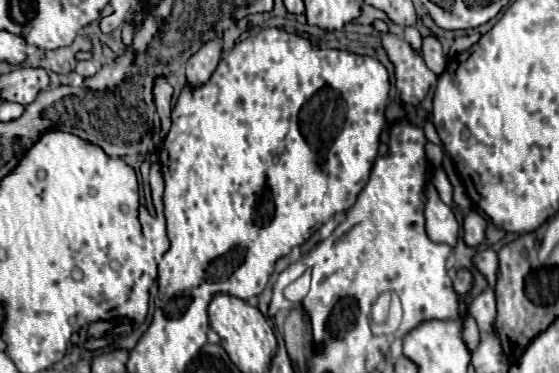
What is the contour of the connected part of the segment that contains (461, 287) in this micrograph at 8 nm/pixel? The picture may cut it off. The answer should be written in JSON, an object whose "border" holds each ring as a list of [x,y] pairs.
{"border":[[[466,269],[456,271],[456,277],[454,277],[454,289],[456,289],[456,293],[460,295],[460,299],[464,297],[464,293],[466,293],[470,287],[472,287],[472,275],[470,275],[470,271],[466,271]]]}

